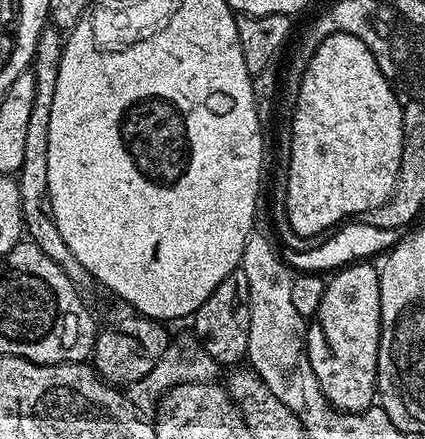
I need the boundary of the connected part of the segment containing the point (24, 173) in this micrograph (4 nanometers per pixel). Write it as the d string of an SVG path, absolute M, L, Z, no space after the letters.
M46 27L38 35L38 43L32 56L30 71L34 75L36 88L40 91L37 91L34 95L34 108L30 111L30 123L26 127L26 151L18 174L18 182L21 193L23 228L26 230L27 236L43 253L50 255L50 259L54 259L54 263L58 263L64 273L67 273L76 282L77 286L85 287L84 285L91 286L93 284L92 276L88 274L86 267L82 267L82 263L78 263L78 259L74 259L74 251L70 251L70 247L66 247L66 239L62 239L56 222L50 216L49 206L46 204L48 199L46 147L48 146L48 132L50 131L50 103L52 98L44 90L58 87L58 67L62 59L64 43L65 38L62 36L61 30L55 27Z

